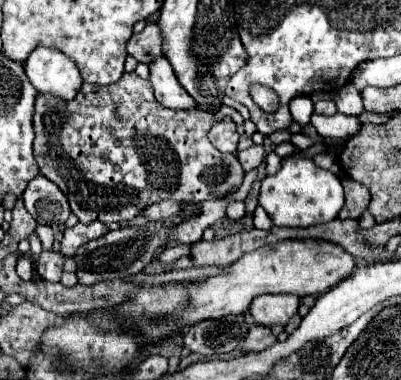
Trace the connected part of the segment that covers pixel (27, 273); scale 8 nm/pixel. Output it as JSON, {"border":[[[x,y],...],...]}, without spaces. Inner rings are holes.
{"border":[[[20,255],[16,264],[16,272],[19,278],[23,278],[25,281],[30,281],[34,275],[33,263],[29,259]]]}

